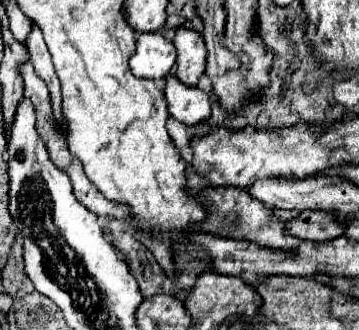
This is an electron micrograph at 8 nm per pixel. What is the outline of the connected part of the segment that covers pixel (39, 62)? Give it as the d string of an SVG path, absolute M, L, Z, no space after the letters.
M32 26L30 40L26 40L26 46L28 46L28 52L30 52L30 62L36 68L36 74L46 82L46 86L50 90L56 124L62 124L62 112L60 112L60 82L58 82L58 76L54 72L50 52L46 50L46 44L44 44L44 38L42 38L42 30L38 30L36 26Z

